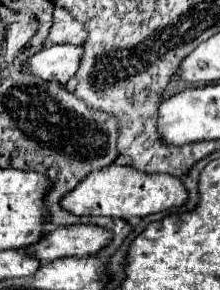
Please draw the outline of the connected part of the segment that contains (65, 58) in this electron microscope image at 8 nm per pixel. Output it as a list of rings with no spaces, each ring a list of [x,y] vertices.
[[[54,44],[42,48],[38,54],[30,56],[22,64],[24,74],[34,74],[42,80],[50,82],[68,82],[76,70],[78,62],[82,58],[82,46],[74,44]]]

